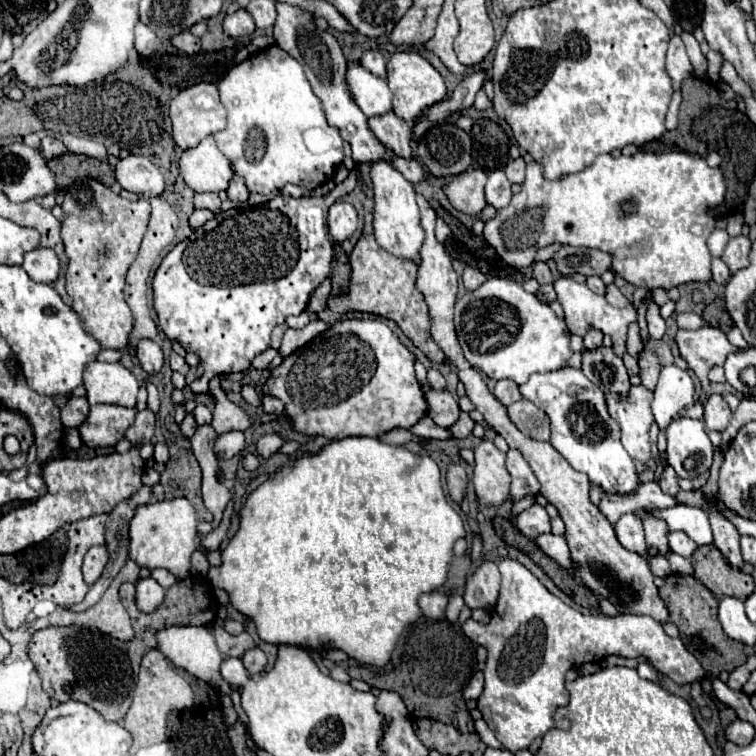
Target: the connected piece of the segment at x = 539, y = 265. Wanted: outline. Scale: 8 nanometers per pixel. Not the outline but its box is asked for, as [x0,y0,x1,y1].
[532,262,554,284]

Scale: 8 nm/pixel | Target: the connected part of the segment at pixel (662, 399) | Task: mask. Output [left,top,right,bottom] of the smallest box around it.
[652,366,694,430]

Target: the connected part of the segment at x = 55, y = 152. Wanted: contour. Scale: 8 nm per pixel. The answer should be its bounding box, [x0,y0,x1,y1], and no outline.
[40,136,66,160]

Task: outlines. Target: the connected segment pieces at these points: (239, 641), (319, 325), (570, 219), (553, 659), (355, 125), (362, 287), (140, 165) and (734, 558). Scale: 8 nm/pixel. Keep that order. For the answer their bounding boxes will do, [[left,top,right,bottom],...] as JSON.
[[212,626,254,658],[278,320,328,358],[484,150,726,290],[462,558,706,752],[272,2,430,184],[328,198,446,362],[116,156,166,196],[704,504,744,570]]

